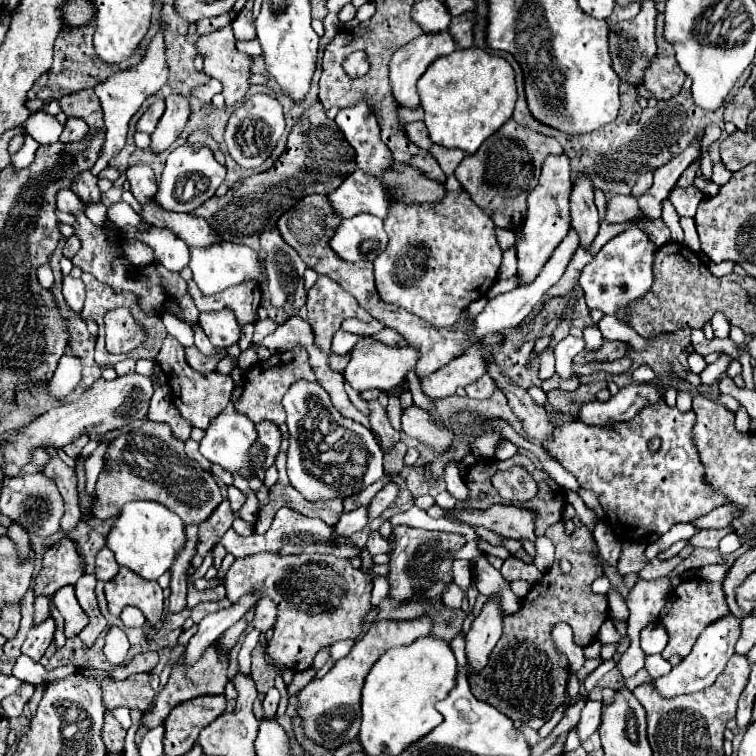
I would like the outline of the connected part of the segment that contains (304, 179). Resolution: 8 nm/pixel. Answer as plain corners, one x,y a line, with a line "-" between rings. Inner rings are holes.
315,102
297,118
283,154
267,172
239,180
229,188
225,196
209,198
193,214
209,220
209,224
213,224
213,230
217,230
223,240
245,244
265,256
259,246
259,236
265,230
271,230
281,214
285,214
309,194
333,192
337,184
341,184
345,176
349,176
355,168
357,164
351,144
345,140
345,136
341,136
341,130
337,128
335,120
327,118
323,106

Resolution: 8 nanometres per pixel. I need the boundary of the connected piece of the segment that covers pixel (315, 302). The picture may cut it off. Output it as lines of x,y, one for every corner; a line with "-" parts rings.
319,276
317,278
317,282
315,282
315,286
309,290
309,294
307,294
307,318
309,318
309,324
311,324
311,328
313,328
313,334
315,334
315,342
317,342
317,346
325,352
325,354
329,354
329,364
331,364
331,368
333,370
337,370
337,372
344,373
344,370
347,366
347,362
349,362
351,358
351,354
346,354
345,356
337,356
336,354
331,354
331,338
333,338
333,334
339,330
339,326
341,326
341,322
345,320
345,318
359,318
359,320
365,320
365,322
369,322
371,320
371,314
365,310
365,308
361,308
359,304
357,304
357,300
349,294
349,292
345,292
337,282
333,282
333,280
329,280
329,276

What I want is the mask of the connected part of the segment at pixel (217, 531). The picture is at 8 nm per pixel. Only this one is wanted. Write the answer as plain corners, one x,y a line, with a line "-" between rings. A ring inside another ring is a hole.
223,500
223,502
213,510
213,514
211,514
205,522
199,524
197,552
195,552
193,562
191,562
193,568
199,568
199,566
201,566
205,554
207,554
207,552
221,540
221,536
231,528
233,520
235,520
235,518
233,518
233,512
231,512
231,508
229,508
229,502

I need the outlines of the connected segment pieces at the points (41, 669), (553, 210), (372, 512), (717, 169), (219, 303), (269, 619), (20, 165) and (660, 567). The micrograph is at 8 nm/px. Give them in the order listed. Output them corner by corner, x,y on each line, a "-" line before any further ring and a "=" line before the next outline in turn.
19,656
11,674
23,682
29,682
29,684
41,684
43,682
49,682
49,680
57,680
57,678
65,678
73,672
73,664
67,664
63,668
55,668
55,670
45,670
45,666
41,664
33,664
27,660
27,656
=
565,154
551,156
545,160
539,184
527,198
527,216
523,220
521,236
515,242
517,250
517,278
519,286
527,286
535,280
535,276
541,272
545,262
551,258
553,250
559,246
559,242
569,232
569,196
571,196
571,180
569,180
569,160
565,160
=
393,482
385,484
385,486
383,486
383,490
381,490
381,492
377,492
377,496
375,496
375,498
369,502
369,506
367,506
369,520
373,520
373,518
381,516
381,514
383,514
383,510
387,510
387,508
389,508
389,504
393,504
393,502
395,502
397,492
399,492
397,484
393,484
=
720,162
713,166
711,180
718,185
724,185
728,182
728,180
730,180
732,175
733,172
727,170
=
193,280
187,281
187,292
193,298
199,312
219,312
223,308
231,310
237,316
237,324
251,324
259,320
257,308
261,302
261,290
253,280
245,284
237,284
233,288
227,288
225,292
205,296
199,292
197,284
=
261,598
257,608
255,608
255,616
253,616
253,626
259,630
259,632
267,632
273,628
275,624
275,618
277,618
277,608
273,604
271,598
=
25,136
25,144
23,144
23,148
17,152
17,156
13,154
11,156
11,166
13,166
13,170
23,170
23,168
27,168
31,162
33,162
33,158
35,158
35,150
39,148
39,144
35,144
33,140
29,140
27,136
=
675,556
675,558
665,560
665,562
661,562
661,560
657,560
657,558
649,560
649,562
645,564
645,580
655,580
655,578
661,578
661,576
669,576
669,574
673,572
673,568
675,568
681,560
683,560
681,556

